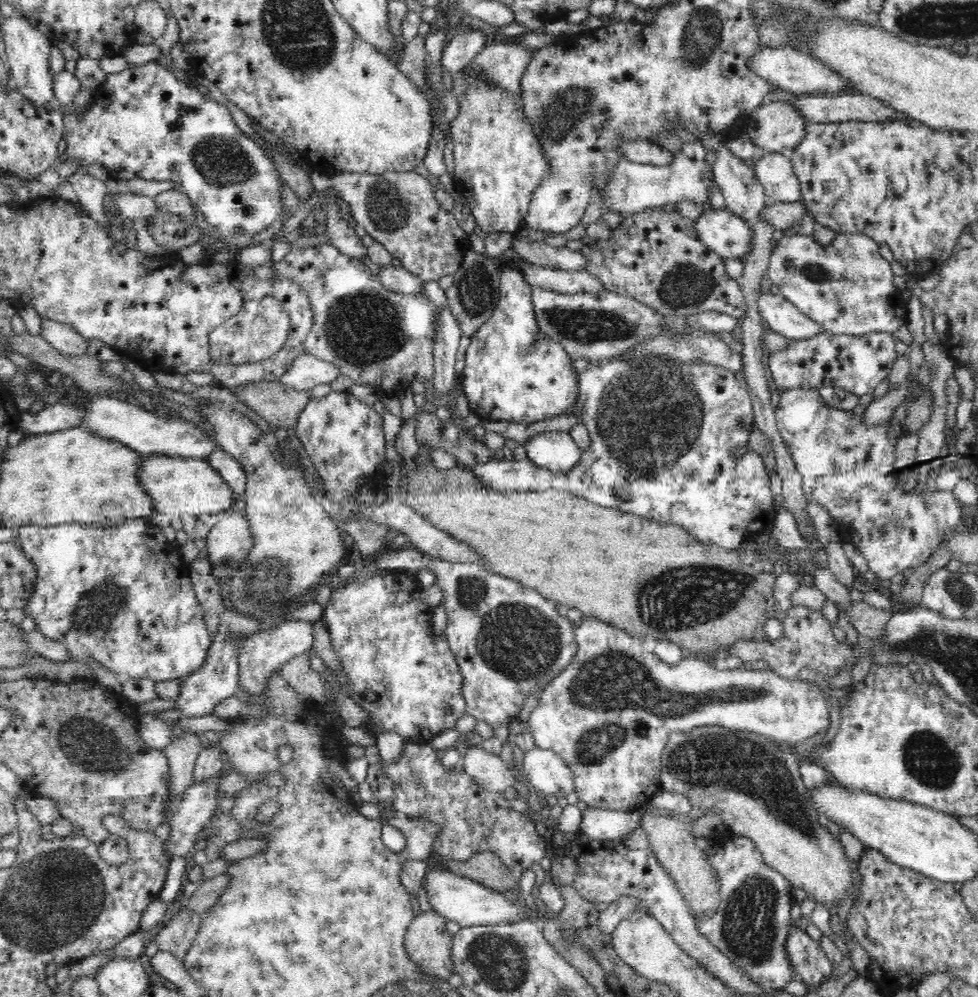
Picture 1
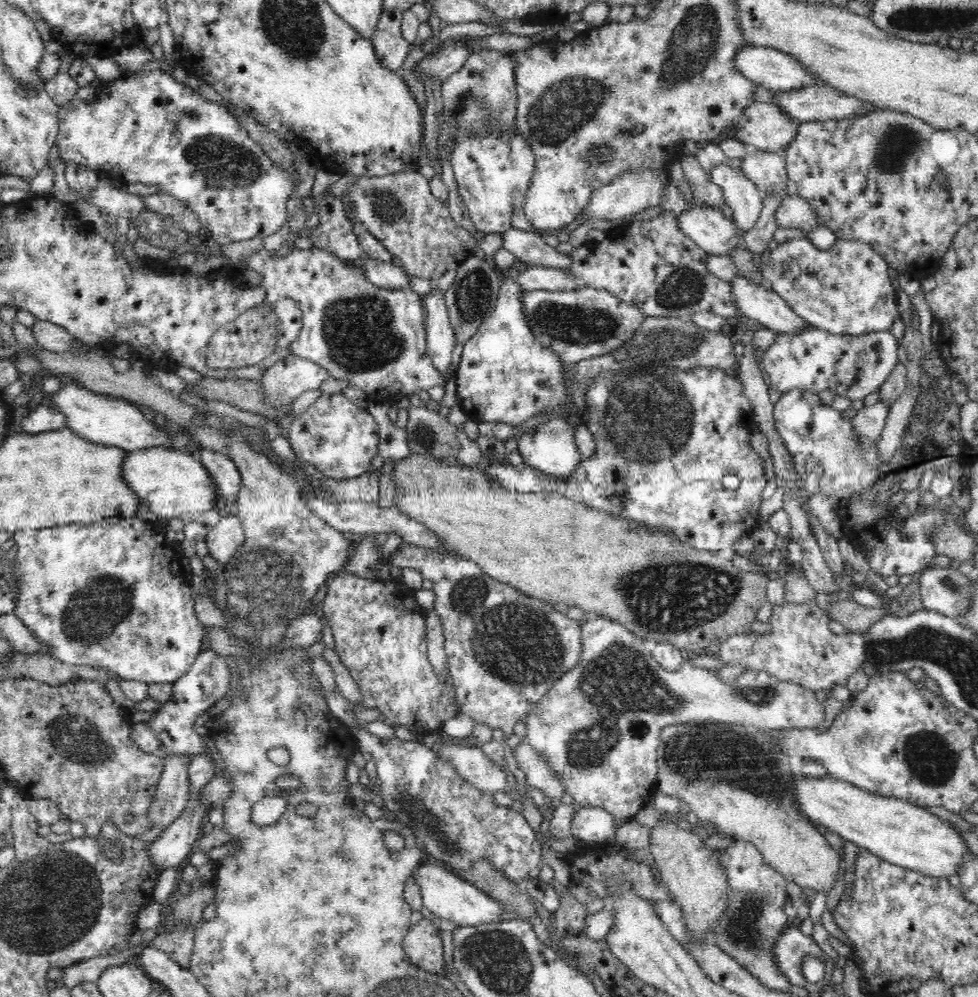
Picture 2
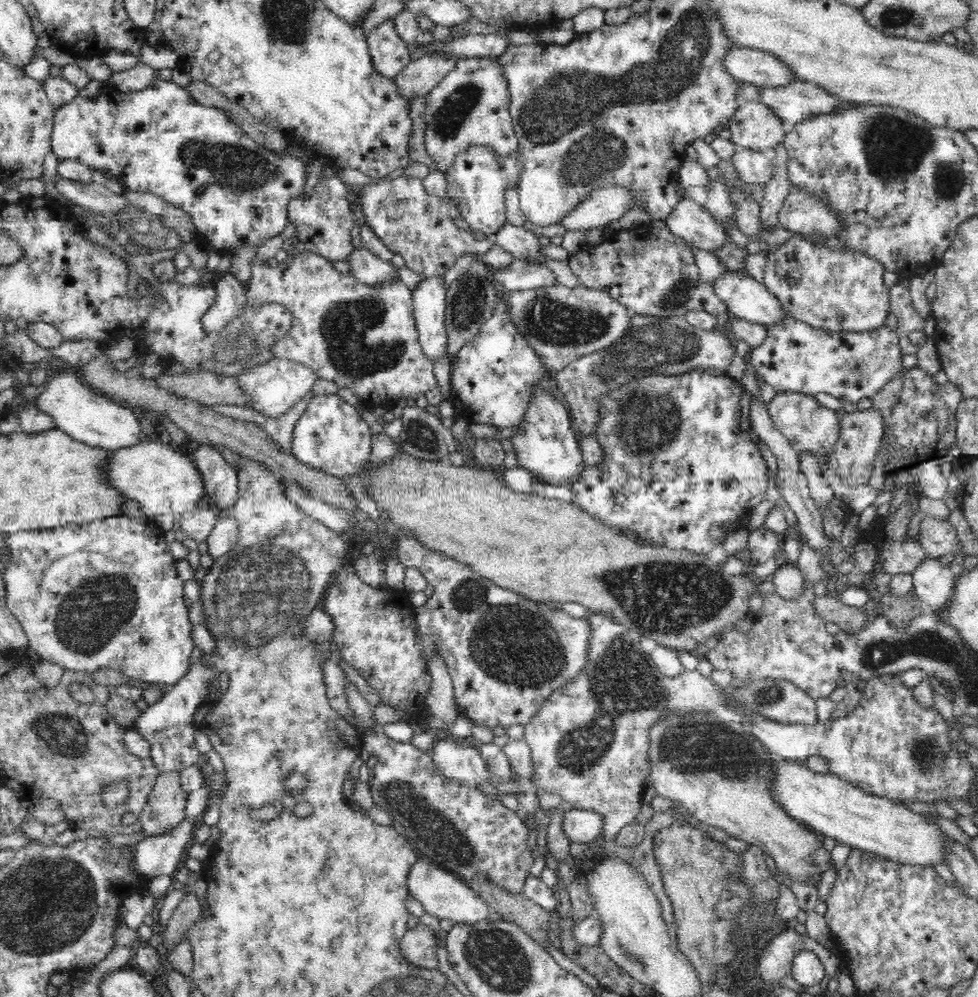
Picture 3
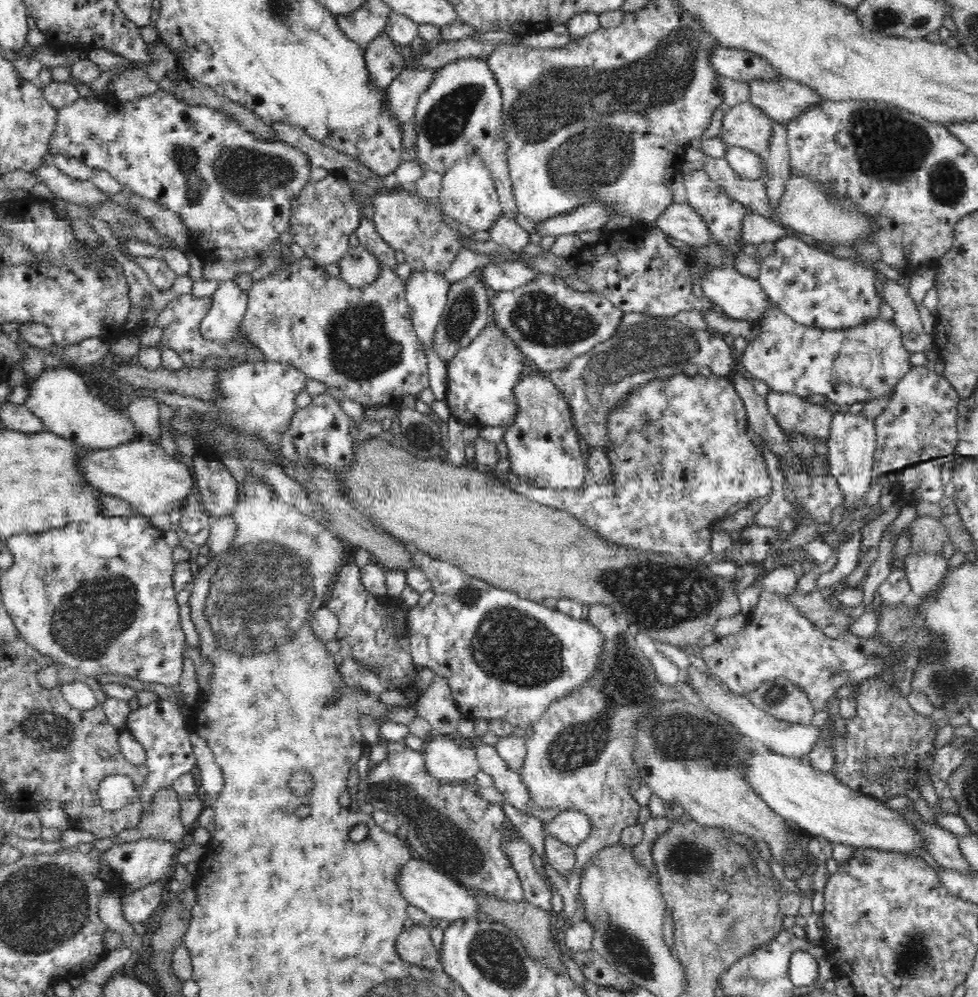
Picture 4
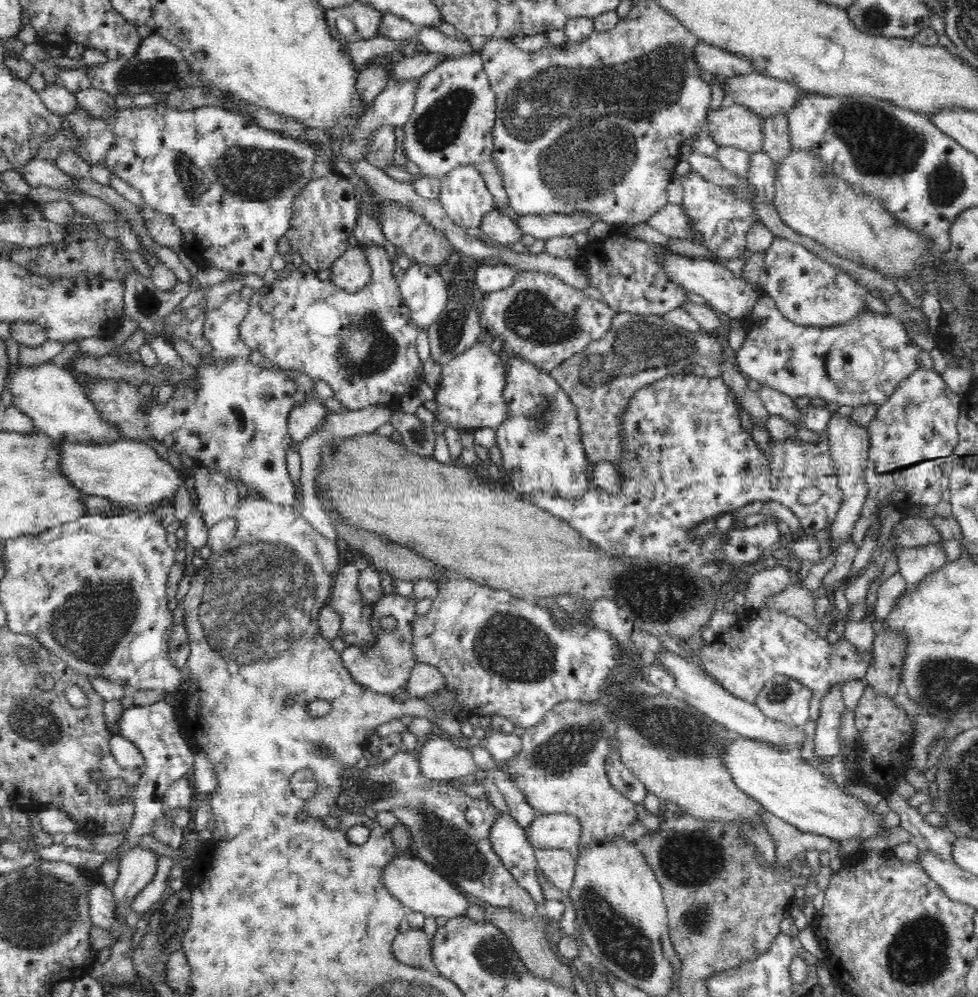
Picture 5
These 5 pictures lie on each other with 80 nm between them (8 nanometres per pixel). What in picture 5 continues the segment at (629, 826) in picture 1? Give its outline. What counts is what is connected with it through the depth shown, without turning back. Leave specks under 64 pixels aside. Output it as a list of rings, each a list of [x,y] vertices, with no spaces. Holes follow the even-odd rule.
[[[538,814],[524,832],[535,851],[566,850],[574,853],[579,849],[582,829],[576,817],[566,814]]]

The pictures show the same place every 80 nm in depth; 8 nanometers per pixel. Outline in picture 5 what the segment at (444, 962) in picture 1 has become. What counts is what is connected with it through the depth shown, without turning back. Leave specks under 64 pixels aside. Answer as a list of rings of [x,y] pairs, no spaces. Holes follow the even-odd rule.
[[[409,929],[398,933],[391,946],[398,962],[422,970],[436,972],[432,963],[430,938],[423,929]]]

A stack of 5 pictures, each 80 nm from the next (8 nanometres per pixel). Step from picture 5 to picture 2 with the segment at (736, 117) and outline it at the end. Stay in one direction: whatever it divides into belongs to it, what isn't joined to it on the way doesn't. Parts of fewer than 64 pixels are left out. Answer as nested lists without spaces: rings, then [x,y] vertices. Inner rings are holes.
[[[752,102],[731,126],[734,140],[766,153],[779,154],[792,142],[798,127],[776,105]]]

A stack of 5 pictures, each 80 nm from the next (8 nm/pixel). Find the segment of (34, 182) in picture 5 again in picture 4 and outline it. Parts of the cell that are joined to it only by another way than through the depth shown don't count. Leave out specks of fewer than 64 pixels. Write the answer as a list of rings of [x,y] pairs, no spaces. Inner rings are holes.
[[[47,160],[36,170],[32,170],[36,182],[45,184],[56,197],[70,200],[80,206],[107,202],[106,195],[94,183],[81,181],[64,174],[52,161]]]

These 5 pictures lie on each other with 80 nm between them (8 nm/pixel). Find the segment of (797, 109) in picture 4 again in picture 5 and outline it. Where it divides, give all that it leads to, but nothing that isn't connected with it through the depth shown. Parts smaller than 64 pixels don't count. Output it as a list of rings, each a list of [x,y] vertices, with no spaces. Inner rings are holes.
[[[756,72],[726,76],[723,79],[724,100],[730,104],[744,106],[760,118],[779,113],[788,114],[799,97],[806,94],[788,82]]]

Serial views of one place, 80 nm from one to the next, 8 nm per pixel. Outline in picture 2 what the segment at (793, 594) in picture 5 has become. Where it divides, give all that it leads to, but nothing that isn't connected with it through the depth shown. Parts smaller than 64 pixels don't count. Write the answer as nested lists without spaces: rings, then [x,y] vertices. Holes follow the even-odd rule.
[[[834,597],[824,613],[830,621],[836,620],[843,625],[847,633],[866,633],[876,620],[889,615],[888,610],[882,608],[866,608],[850,599],[838,601]]]

